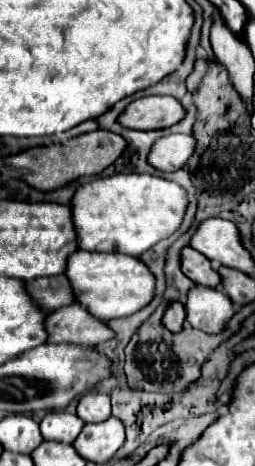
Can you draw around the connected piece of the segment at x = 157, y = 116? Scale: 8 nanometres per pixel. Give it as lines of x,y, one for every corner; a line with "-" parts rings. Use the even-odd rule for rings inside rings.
140,97
126,107
118,121
132,129
150,131
172,127
180,123
184,115
186,109
174,97

